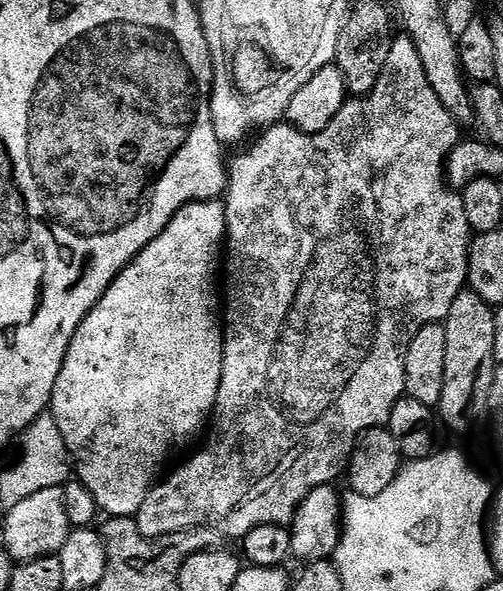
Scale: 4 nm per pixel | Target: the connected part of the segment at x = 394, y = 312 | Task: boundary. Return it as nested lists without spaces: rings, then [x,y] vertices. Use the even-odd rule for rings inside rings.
[[[400,34],[395,37],[390,46],[390,54],[386,58],[386,66],[374,86],[374,90],[369,96],[359,98],[349,98],[345,100],[342,110],[334,114],[334,122],[326,126],[326,130],[321,132],[303,132],[294,127],[293,124],[281,122],[276,124],[249,152],[244,152],[241,156],[231,157],[230,175],[226,189],[226,207],[228,209],[228,235],[226,237],[226,260],[228,256],[228,296],[226,292],[226,319],[224,320],[224,369],[222,370],[222,386],[218,386],[218,398],[216,399],[216,409],[212,411],[210,423],[206,437],[208,445],[201,452],[194,453],[168,481],[157,483],[146,502],[142,502],[142,510],[137,512],[134,519],[136,525],[142,530],[142,534],[150,537],[169,536],[171,532],[180,532],[183,528],[208,527],[215,529],[220,535],[225,537],[242,540],[250,530],[259,524],[262,525],[291,525],[296,516],[296,511],[300,508],[300,503],[318,486],[331,484],[339,481],[345,475],[346,469],[352,458],[352,451],[361,433],[366,429],[376,427],[387,427],[390,422],[390,414],[394,414],[394,406],[405,395],[406,386],[406,354],[410,350],[410,342],[414,342],[414,334],[422,330],[422,326],[447,321],[450,314],[450,306],[454,306],[454,298],[458,298],[460,292],[465,291],[468,284],[468,254],[472,250],[474,233],[470,222],[466,218],[466,206],[464,197],[457,189],[453,188],[446,179],[446,165],[448,155],[454,150],[454,146],[462,139],[461,125],[456,123],[456,119],[442,106],[438,100],[438,94],[434,94],[434,86],[430,86],[430,78],[426,78],[426,70],[422,68],[422,58],[419,57],[418,50],[414,42],[407,34]]]

